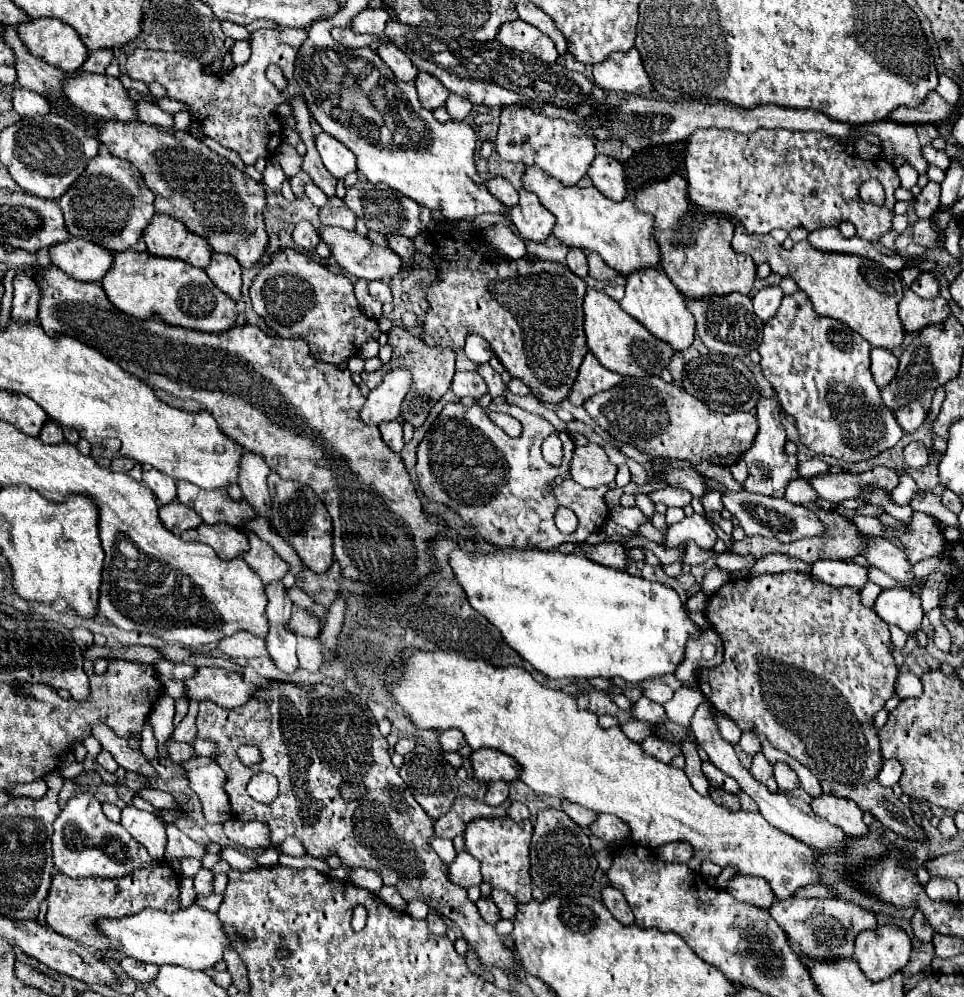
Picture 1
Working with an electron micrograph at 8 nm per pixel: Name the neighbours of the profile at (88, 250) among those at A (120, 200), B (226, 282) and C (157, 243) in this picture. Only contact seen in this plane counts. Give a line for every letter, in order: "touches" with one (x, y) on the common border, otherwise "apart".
A: touches (94, 243)
B: apart
C: apart

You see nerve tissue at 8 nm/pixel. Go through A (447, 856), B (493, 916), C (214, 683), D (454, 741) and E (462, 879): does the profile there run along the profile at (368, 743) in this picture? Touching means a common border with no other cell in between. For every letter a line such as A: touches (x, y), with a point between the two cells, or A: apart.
A: touches (436, 852)
B: touches (482, 916)
C: touches (229, 707)
D: apart
E: touches (454, 881)

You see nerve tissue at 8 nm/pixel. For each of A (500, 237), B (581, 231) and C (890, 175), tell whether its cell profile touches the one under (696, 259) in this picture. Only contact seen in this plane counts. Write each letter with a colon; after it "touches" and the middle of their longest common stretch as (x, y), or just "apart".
A: apart
B: touches (654, 227)
C: touches (704, 210)

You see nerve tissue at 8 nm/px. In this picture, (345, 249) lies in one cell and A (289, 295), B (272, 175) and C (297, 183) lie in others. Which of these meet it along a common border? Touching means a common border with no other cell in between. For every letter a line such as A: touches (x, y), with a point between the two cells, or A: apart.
A: touches (346, 274)
B: apart
C: apart

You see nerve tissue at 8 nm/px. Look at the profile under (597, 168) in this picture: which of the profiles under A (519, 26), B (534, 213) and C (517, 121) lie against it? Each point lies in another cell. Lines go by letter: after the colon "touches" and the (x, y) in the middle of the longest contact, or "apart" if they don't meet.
A: apart
B: apart
C: touches (591, 163)

